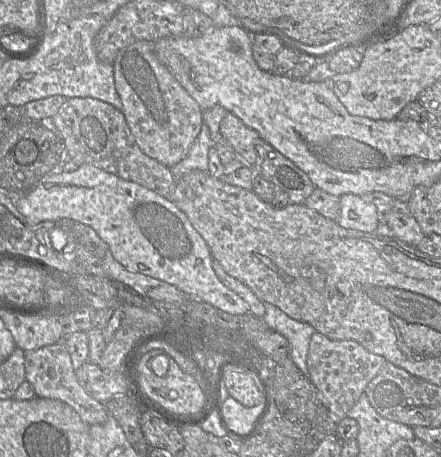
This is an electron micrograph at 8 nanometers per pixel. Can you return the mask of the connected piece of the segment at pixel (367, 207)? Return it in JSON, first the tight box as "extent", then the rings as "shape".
{"extent":[335,194,381,233],"shape":[[[345,194],[340,197],[340,209],[335,222],[345,229],[374,233],[381,216],[367,196]]]}

